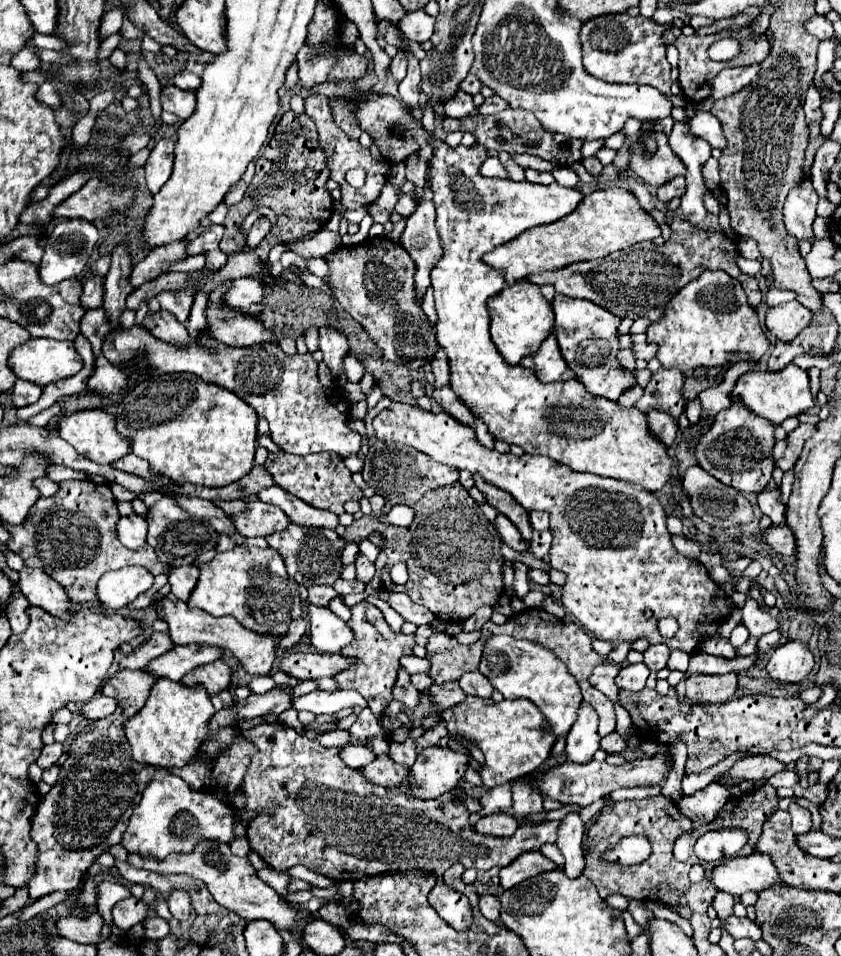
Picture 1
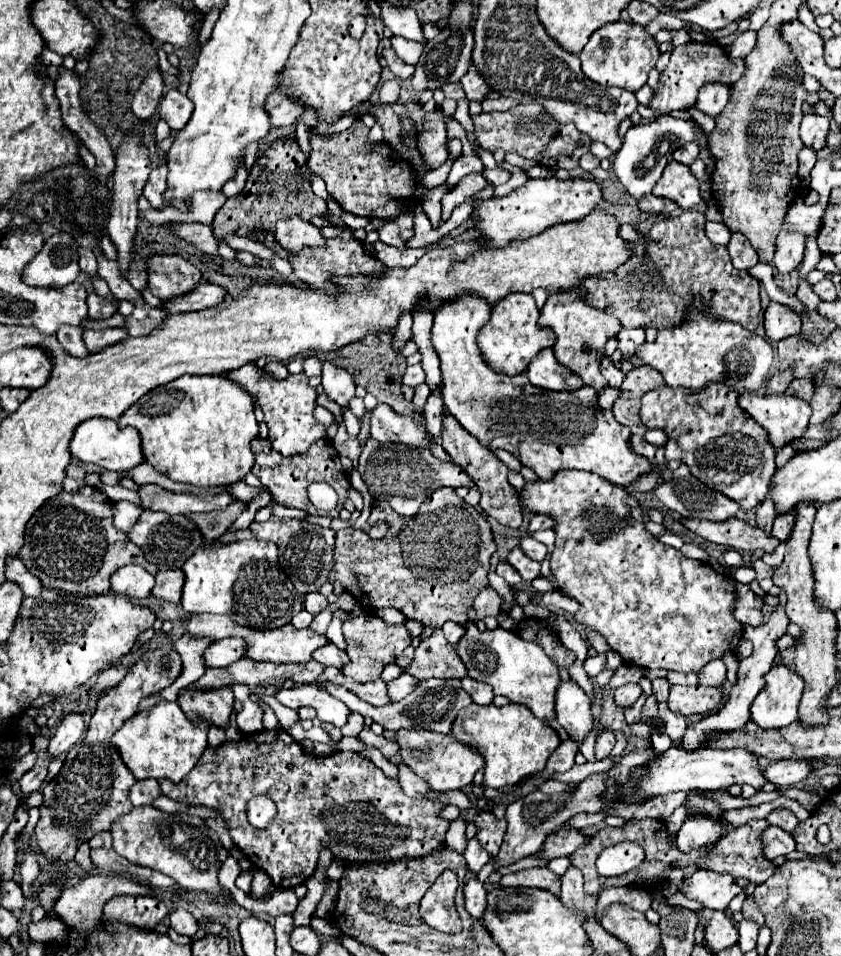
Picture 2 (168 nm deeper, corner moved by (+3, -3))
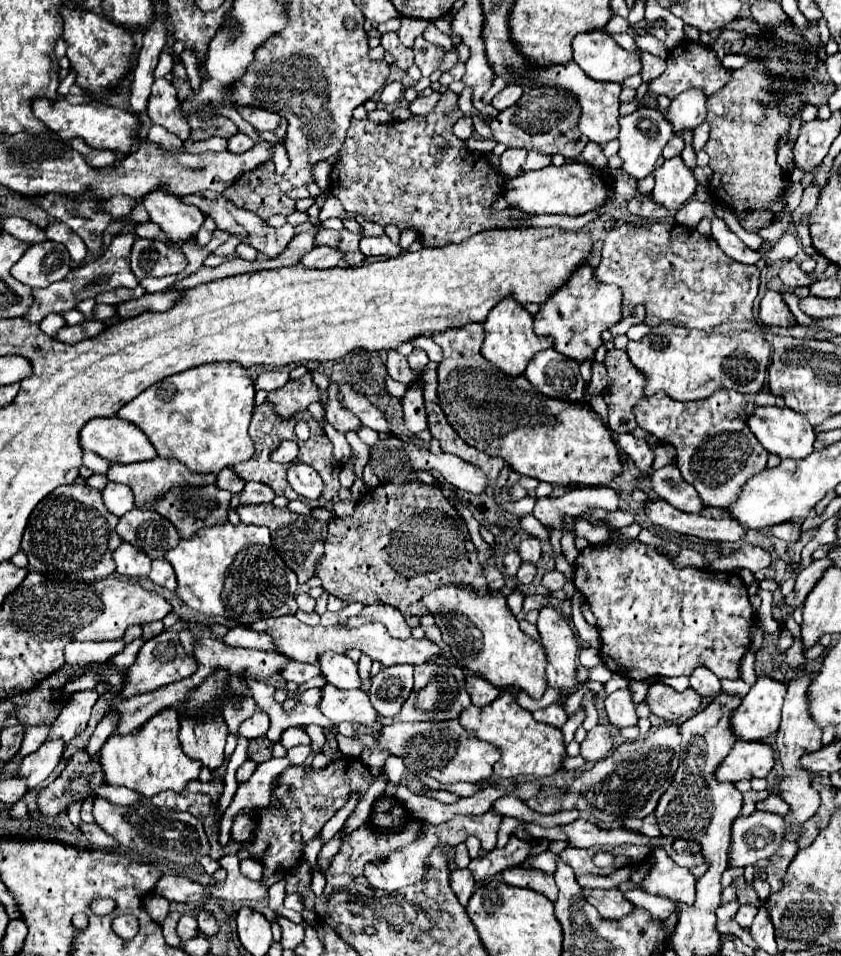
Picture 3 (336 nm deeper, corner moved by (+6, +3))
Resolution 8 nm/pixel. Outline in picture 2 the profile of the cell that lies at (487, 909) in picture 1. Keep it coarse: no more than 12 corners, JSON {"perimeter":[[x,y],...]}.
{"perimeter":[[479,879],[465,883],[465,909],[481,919],[485,913],[485,889]]}

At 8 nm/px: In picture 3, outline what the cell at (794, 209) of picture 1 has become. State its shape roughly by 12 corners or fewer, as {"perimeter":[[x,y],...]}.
{"perimeter":[[794,259],[784,261],[778,277],[790,289],[810,285]]}

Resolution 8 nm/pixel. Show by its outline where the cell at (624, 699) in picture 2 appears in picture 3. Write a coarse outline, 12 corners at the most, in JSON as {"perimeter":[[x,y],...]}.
{"perimeter":[[628,687],[610,693],[606,703],[610,723],[620,729],[636,725]]}

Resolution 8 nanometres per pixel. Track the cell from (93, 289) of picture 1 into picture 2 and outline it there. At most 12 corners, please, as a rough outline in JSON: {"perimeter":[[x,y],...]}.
{"perimeter":[[79,247],[79,267],[85,275],[97,273],[91,249]]}

